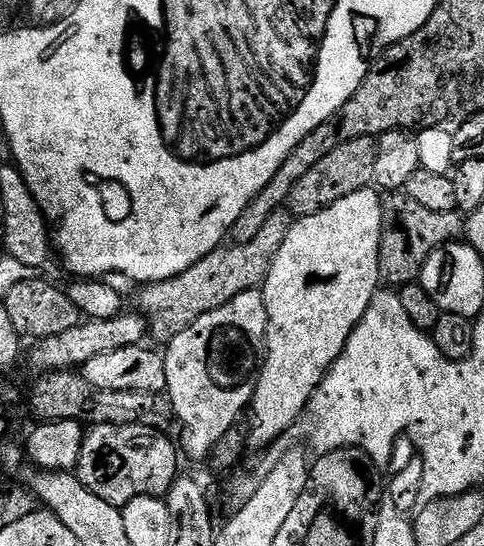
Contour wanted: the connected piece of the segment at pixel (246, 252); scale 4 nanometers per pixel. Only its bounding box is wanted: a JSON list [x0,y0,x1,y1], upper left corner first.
[140,210,294,341]

